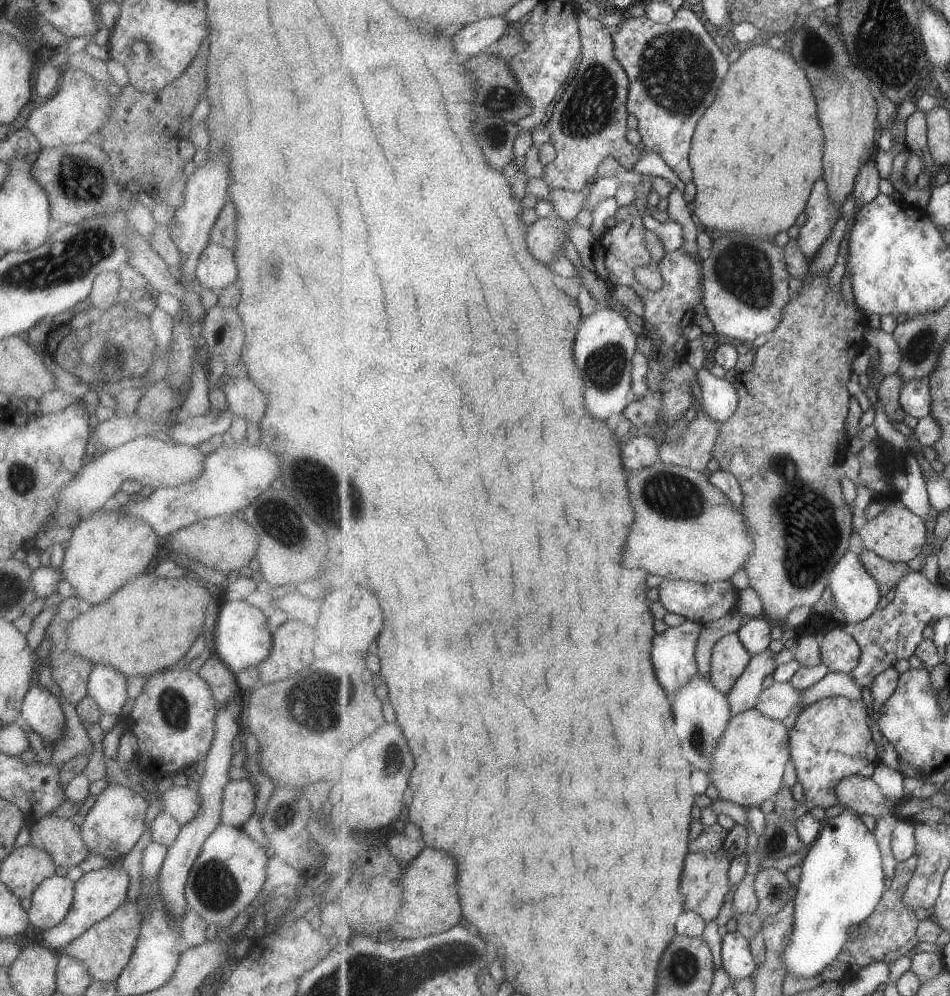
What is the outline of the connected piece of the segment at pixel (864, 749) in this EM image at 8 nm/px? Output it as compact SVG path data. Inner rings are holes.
M830 696L803 708L790 728L790 745L794 760L798 782L803 786L803 798L808 810L821 806L824 810L835 804L840 804L836 787L843 779L850 776L870 777L875 767L881 764L877 756L877 746L873 741L873 734L869 726L869 709L862 699L851 700L842 696Z

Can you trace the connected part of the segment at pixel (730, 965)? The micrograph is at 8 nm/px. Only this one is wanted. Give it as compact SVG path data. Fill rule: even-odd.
M738 930L726 933L721 938L723 968L733 980L745 979L755 972L758 964L751 950L751 943Z

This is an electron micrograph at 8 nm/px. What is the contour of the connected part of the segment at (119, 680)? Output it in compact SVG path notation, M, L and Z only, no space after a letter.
M97 663L92 665L88 674L86 694L89 695L101 709L102 714L117 716L121 706L127 699L125 679L119 671Z

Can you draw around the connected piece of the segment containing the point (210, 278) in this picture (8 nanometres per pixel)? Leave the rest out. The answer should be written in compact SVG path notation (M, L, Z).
M207 243L200 252L194 278L197 278L201 289L214 292L231 285L238 278L232 251L215 243Z

